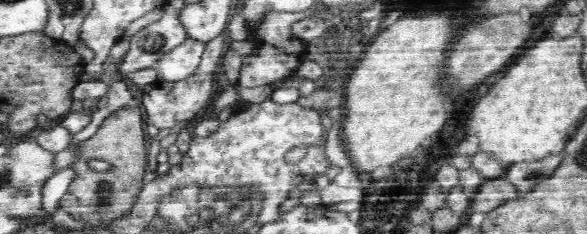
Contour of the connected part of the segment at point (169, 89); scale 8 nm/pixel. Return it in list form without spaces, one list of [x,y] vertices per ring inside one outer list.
[[[223,35],[207,42],[201,63],[191,77],[180,80],[178,83],[167,82],[159,78],[150,85],[141,87],[143,109],[147,113],[146,125],[153,125],[159,130],[169,129],[171,131],[179,122],[187,121],[189,124],[193,124],[197,121],[203,112],[203,108],[208,105],[211,97],[213,97],[213,81],[215,81],[213,75],[215,75],[217,65],[222,63],[224,58],[223,45],[225,45]]]

